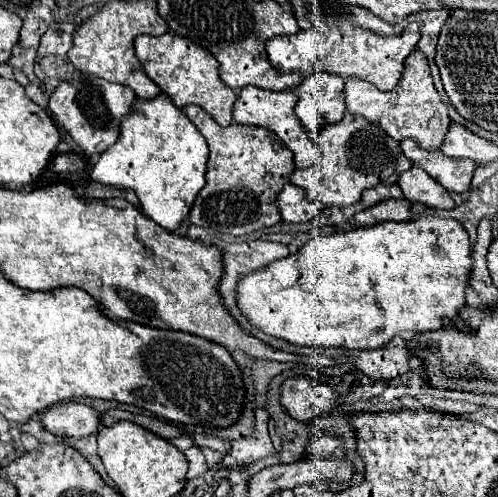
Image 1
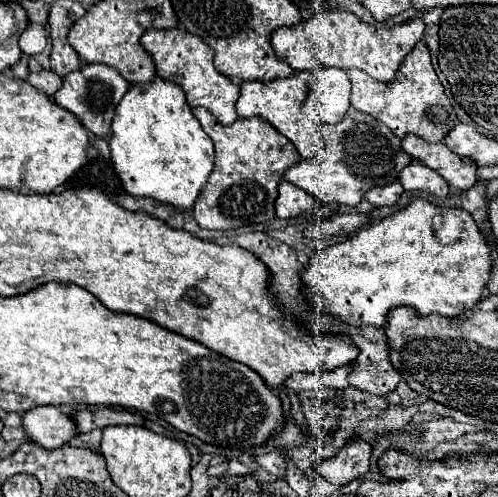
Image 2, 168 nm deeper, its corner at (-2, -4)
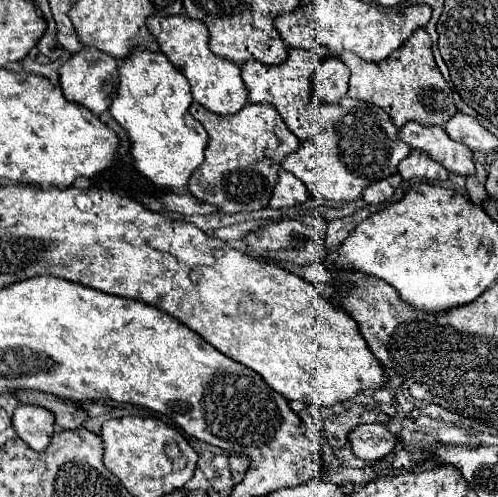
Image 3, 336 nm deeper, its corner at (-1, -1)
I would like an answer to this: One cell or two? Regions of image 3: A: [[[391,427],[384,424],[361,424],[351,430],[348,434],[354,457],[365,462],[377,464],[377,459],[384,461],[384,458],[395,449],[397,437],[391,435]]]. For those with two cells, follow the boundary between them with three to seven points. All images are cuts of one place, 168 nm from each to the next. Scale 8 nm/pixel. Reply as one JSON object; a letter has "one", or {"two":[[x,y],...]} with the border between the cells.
{"A":"one"}

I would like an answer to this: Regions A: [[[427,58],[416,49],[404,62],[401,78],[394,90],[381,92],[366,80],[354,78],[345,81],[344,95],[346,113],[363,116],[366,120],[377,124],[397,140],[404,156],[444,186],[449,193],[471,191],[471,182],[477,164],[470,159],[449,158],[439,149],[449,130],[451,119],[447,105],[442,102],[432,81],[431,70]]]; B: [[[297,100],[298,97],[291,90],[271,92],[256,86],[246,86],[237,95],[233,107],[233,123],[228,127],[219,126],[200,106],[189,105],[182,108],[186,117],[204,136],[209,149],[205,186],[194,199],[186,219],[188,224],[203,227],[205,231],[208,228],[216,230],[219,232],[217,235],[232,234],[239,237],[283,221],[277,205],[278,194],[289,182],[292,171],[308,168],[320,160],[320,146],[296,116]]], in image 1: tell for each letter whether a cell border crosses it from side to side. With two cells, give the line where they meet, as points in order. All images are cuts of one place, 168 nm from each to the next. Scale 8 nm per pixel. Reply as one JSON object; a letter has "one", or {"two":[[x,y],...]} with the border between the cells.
{"A":{"two":[[398,142],[409,138],[413,139],[422,148],[438,150]]},"B":{"two":[[233,123],[263,126],[270,129],[292,153],[295,168]]}}

